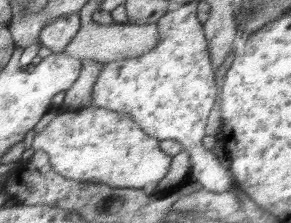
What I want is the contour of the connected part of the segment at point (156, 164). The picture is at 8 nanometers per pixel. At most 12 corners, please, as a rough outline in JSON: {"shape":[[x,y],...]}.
{"shape":[[57,112],[31,148],[67,180],[149,190],[173,156],[135,118]]}

